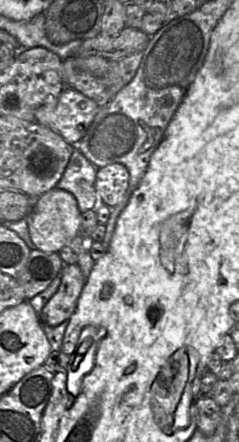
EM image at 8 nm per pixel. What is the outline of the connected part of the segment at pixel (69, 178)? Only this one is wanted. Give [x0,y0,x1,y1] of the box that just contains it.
[57,148,103,213]

